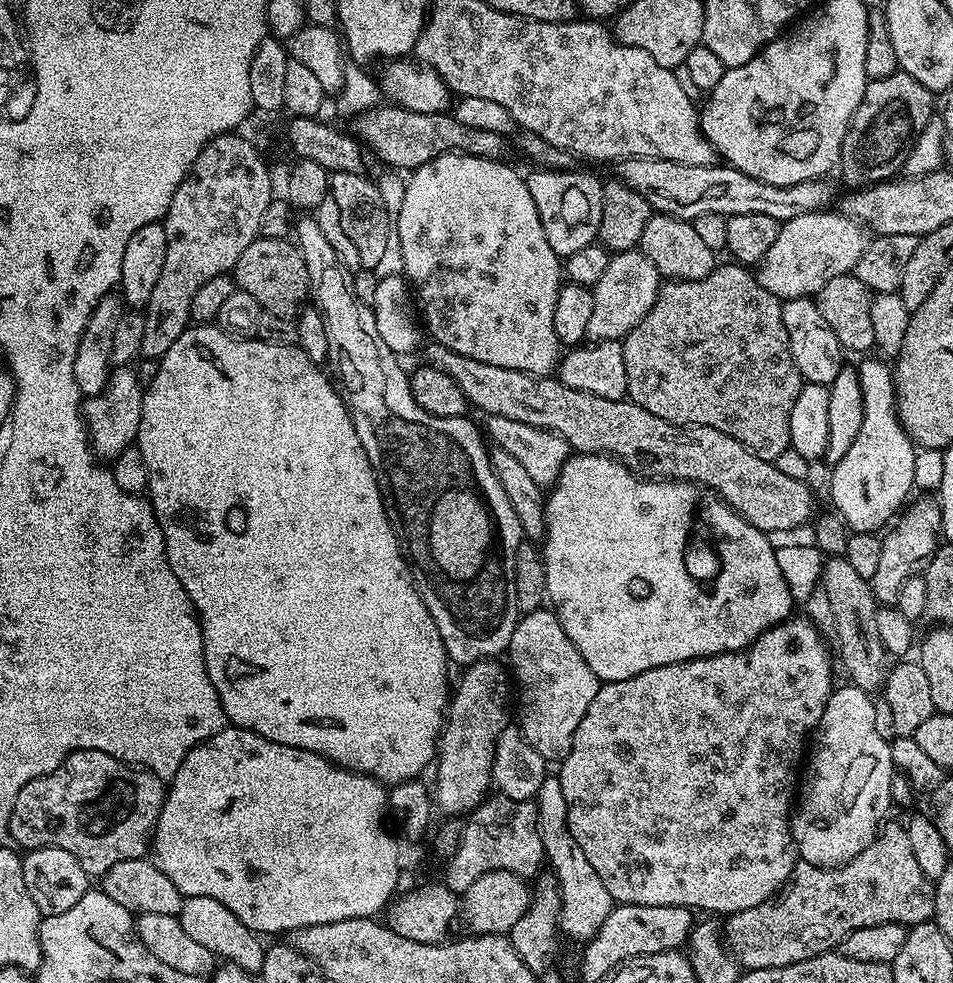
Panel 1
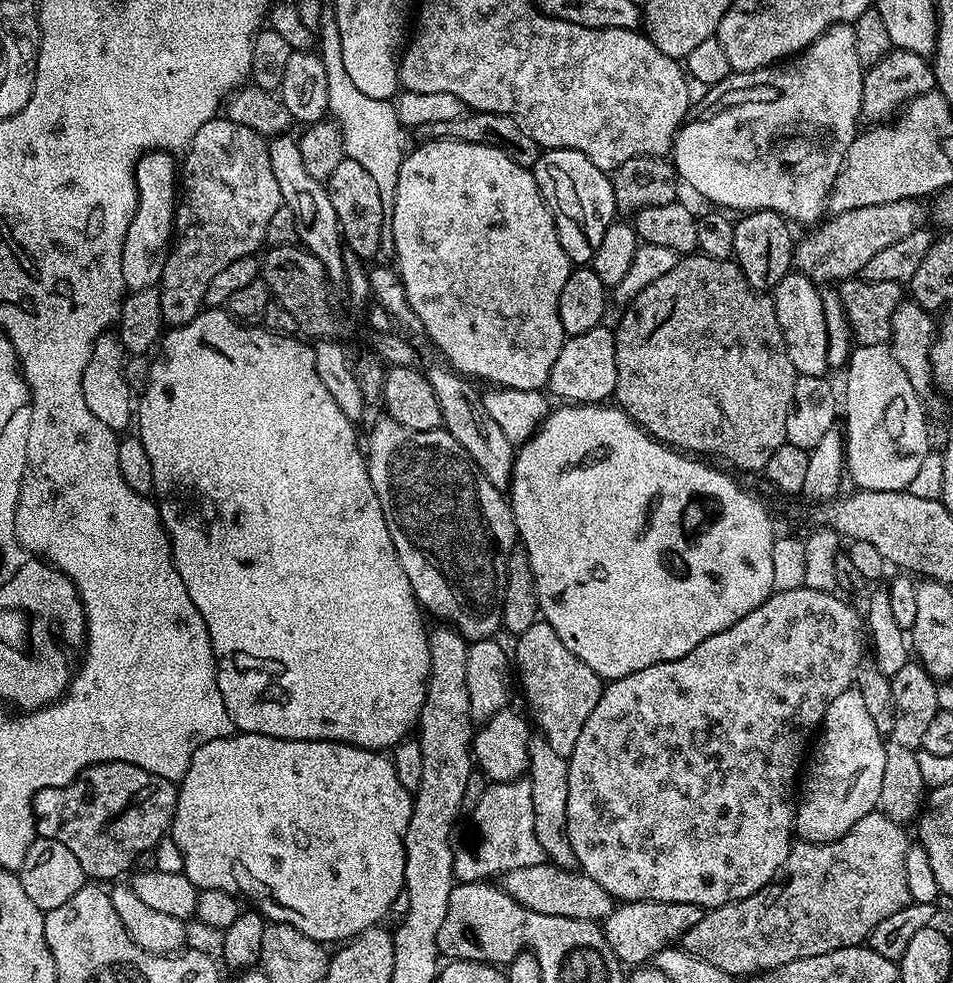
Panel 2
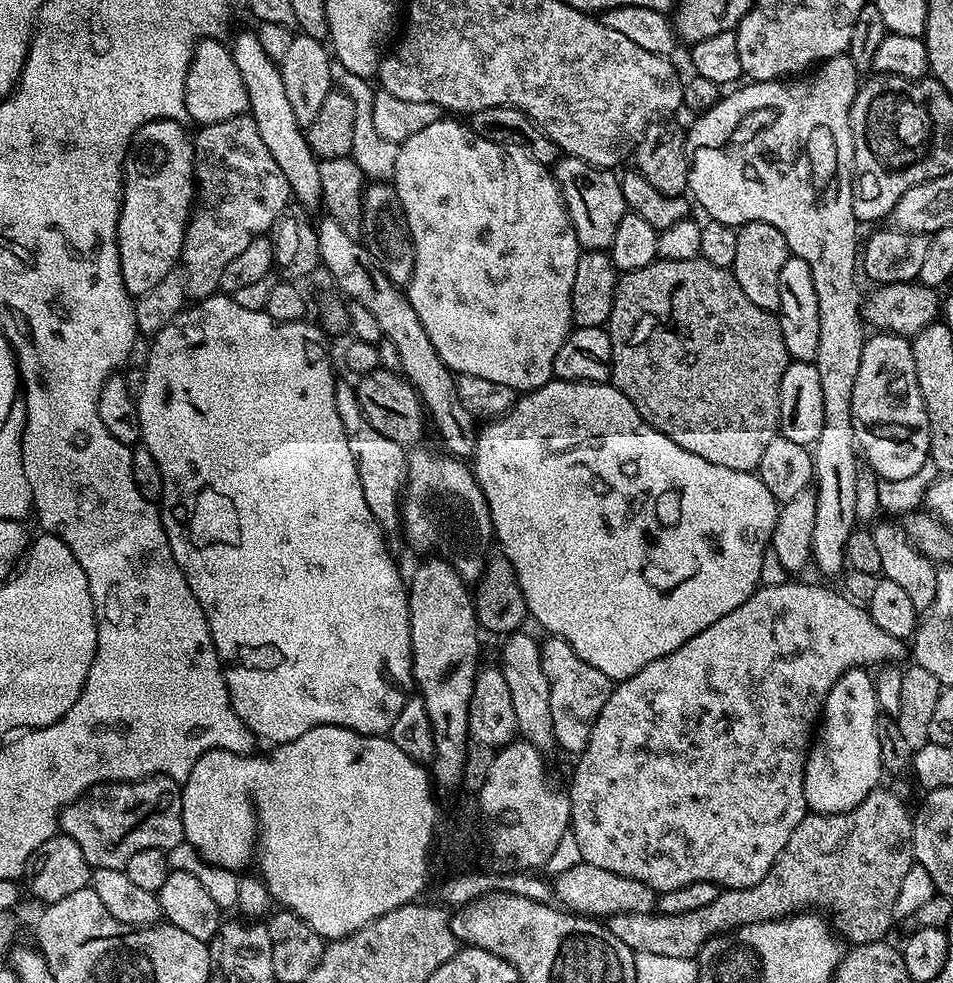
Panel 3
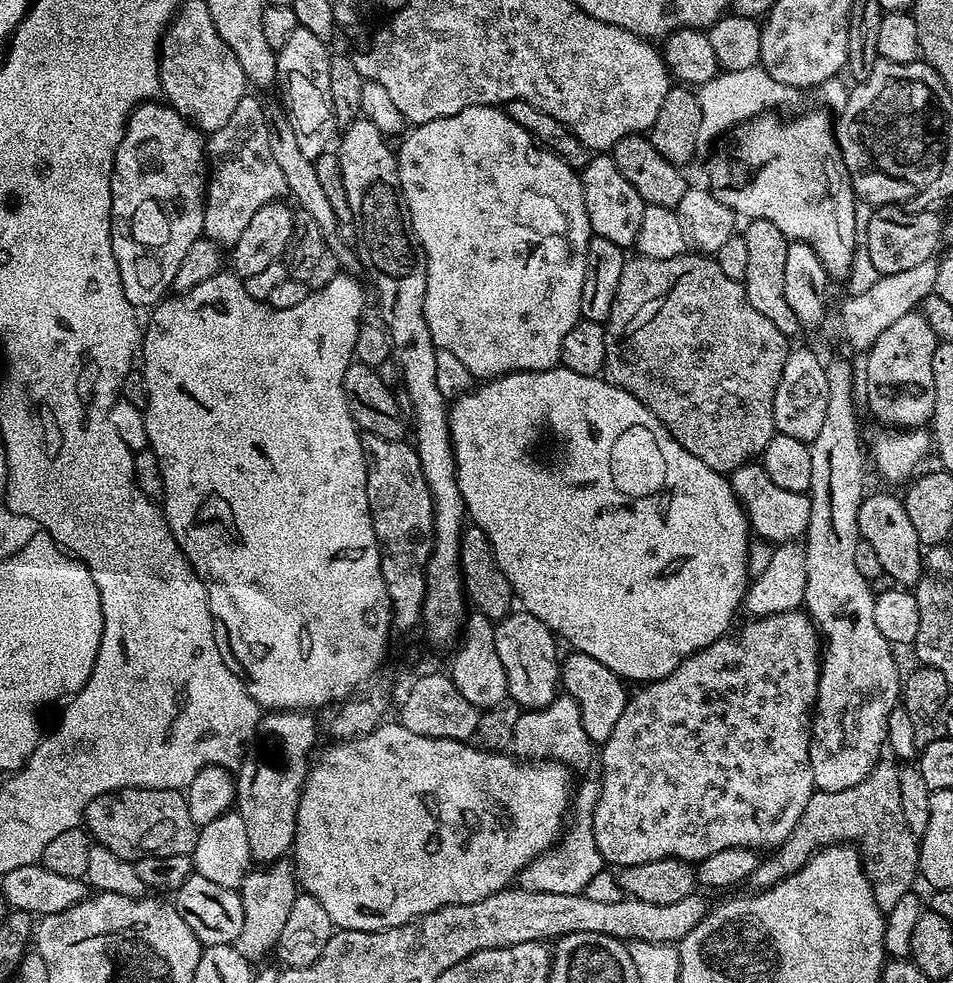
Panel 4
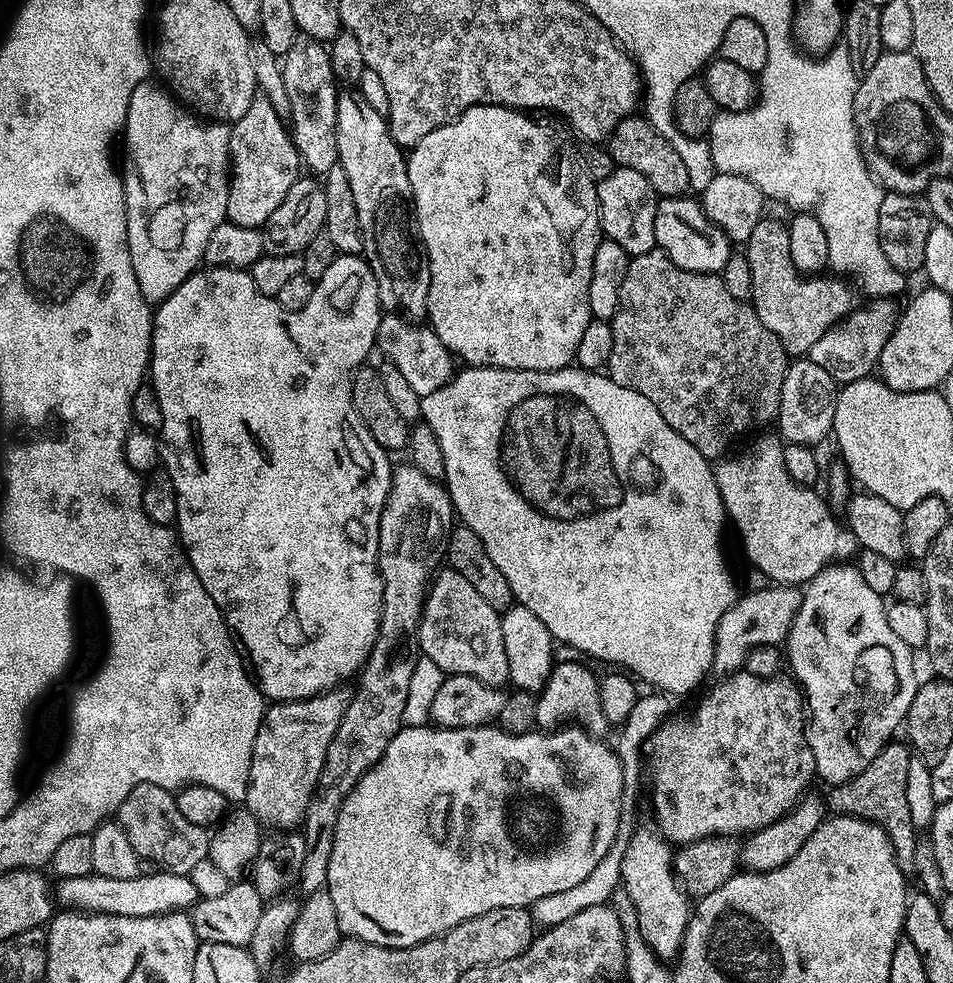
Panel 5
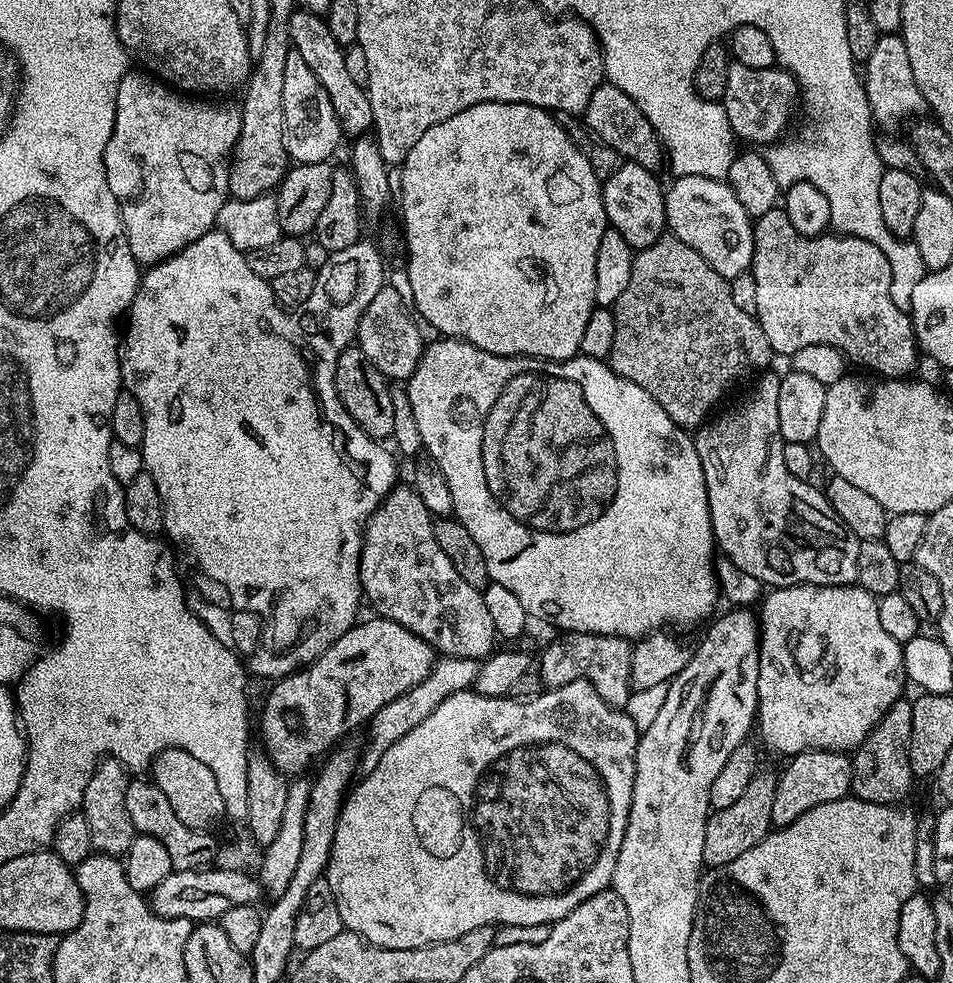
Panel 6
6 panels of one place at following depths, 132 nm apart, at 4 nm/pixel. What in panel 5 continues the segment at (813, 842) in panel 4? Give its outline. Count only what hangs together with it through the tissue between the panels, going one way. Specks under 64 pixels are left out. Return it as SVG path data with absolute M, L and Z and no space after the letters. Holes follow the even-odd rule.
M889 742L857 776L844 784L835 785L826 796L826 804L833 813L860 816L881 824L896 851L896 860L901 868L912 867L914 848L918 841L918 829L912 824L909 803L906 802L906 770L910 752L903 743Z

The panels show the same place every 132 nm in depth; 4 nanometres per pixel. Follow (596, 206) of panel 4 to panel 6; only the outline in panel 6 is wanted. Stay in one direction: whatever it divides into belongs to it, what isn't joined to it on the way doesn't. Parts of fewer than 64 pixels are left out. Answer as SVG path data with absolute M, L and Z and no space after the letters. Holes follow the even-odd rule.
M621 163L620 169L610 174L608 180L603 181L604 209L609 225L630 242L634 250L639 250L658 242L660 236L665 235L666 210L664 209L665 189L660 188L657 173L646 170L637 164Z

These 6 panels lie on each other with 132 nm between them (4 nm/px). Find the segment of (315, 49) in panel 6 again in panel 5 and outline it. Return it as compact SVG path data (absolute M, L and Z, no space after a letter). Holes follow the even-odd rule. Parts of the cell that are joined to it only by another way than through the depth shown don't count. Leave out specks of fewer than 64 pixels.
M359 90L352 92L337 91L336 94L336 155L338 163L342 166L342 170L346 170L346 178L350 182L350 190L354 194L354 210L358 210L358 226L360 227L360 237L364 243L363 257L364 261L370 266L370 270L374 274L374 282L378 282L378 298L380 299L380 307L385 313L395 314L404 317L409 322L420 322L428 315L428 291L430 290L430 270L428 269L428 255L424 253L424 243L420 240L420 234L416 227L414 219L414 209L410 199L408 190L408 166L406 163L405 153L400 145L392 141L392 135L388 133L388 121L385 113L374 110L374 106L370 106L370 102L366 102L366 98L362 98Z

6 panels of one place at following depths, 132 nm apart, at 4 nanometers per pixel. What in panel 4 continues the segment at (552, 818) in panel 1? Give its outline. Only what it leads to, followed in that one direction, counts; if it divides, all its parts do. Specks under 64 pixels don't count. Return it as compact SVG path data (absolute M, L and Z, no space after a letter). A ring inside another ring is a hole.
M513 610L505 620L496 624L498 658L502 658L502 670L506 670L511 703L524 710L535 710L546 707L556 699L562 663L561 653L556 653L556 644L558 640L554 633L529 612Z

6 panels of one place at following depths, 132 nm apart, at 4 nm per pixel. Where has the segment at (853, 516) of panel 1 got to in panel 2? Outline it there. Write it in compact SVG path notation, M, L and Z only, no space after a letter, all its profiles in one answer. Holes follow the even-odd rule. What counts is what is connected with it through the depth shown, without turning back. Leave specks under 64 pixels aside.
M861 344L853 347L852 354L849 356L846 365L847 372L848 377L844 380L844 392L842 388L842 431L844 434L846 472L850 477L851 483L853 480L857 489L866 492L903 492L911 489L915 485L912 483L915 482L916 475L924 468L924 459L928 456L928 420L924 417L925 401L914 390L914 386L910 386L910 378L906 378L906 370L902 370L902 366L898 366L898 358L894 358L894 354L888 344L875 344L874 346Z

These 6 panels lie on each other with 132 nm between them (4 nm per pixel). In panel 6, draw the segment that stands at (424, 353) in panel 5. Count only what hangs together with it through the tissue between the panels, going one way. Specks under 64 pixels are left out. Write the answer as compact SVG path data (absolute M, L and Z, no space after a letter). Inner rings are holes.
M385 286L378 290L378 294L374 294L374 299L371 300L370 306L366 306L358 322L355 343L362 350L362 354L366 354L366 358L370 358L370 362L374 362L374 366L378 366L380 373L387 376L389 381L407 382L414 374L420 355L425 350L426 340L420 337L421 325L412 319L402 306L402 297L398 295L398 290Z

